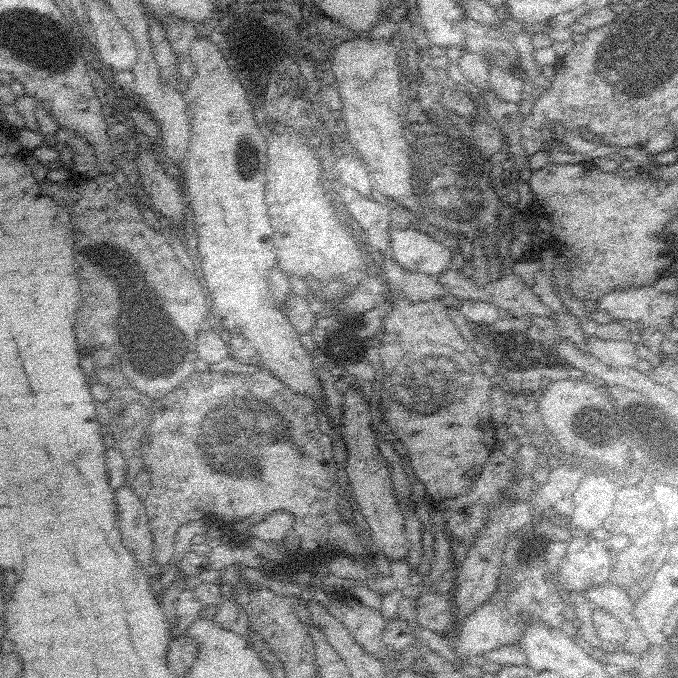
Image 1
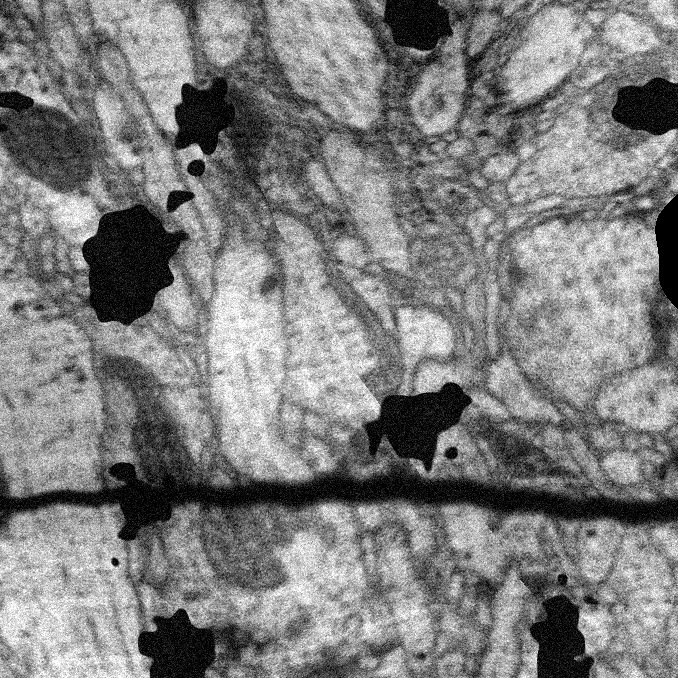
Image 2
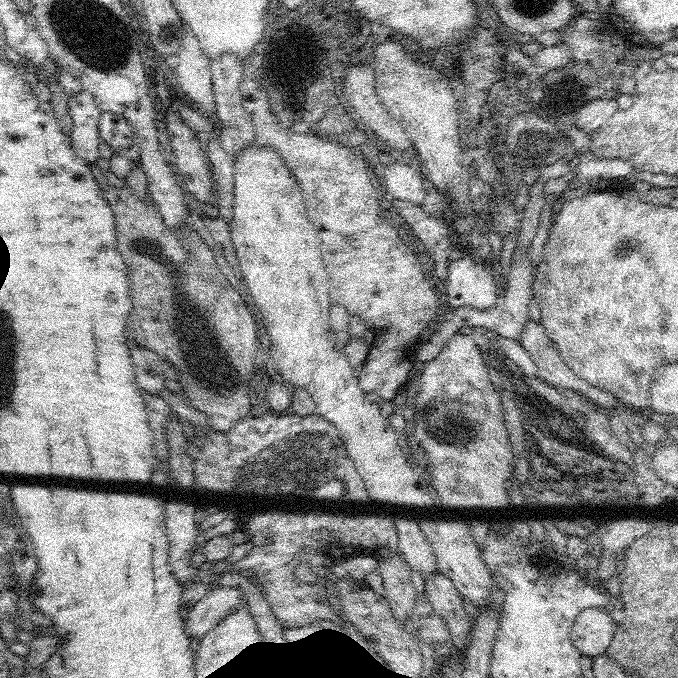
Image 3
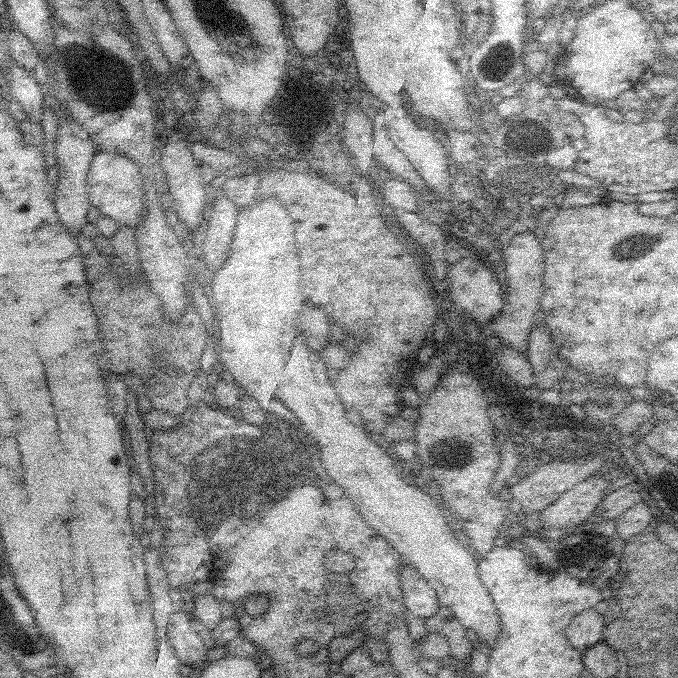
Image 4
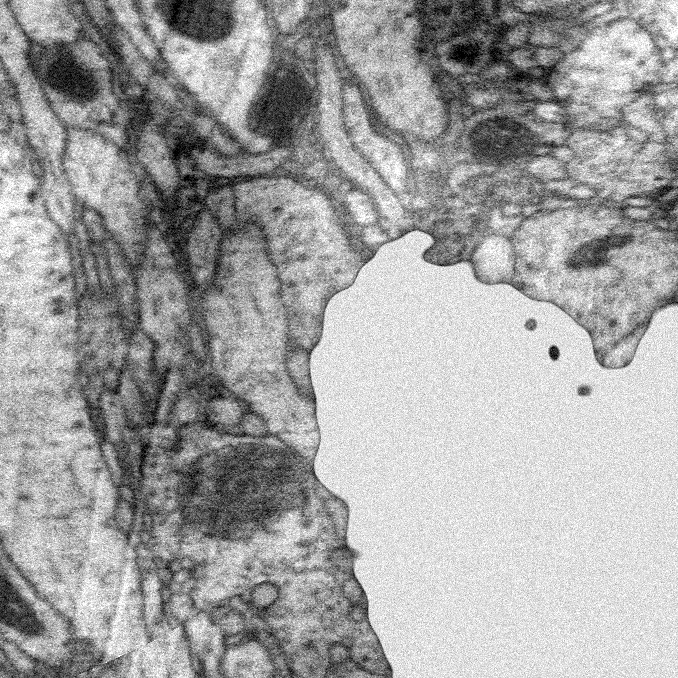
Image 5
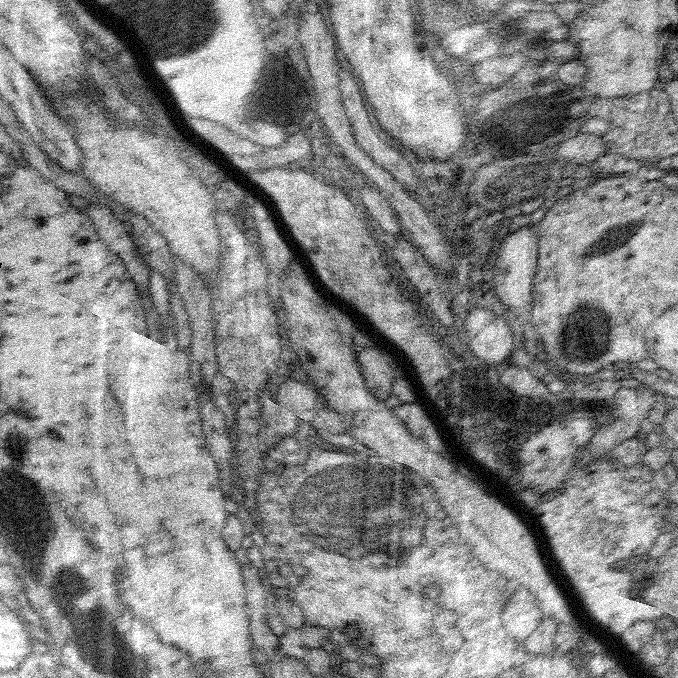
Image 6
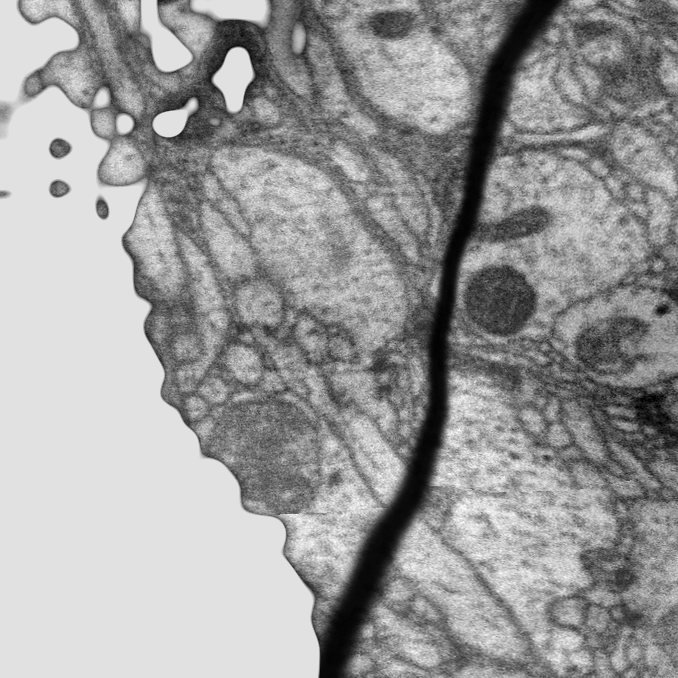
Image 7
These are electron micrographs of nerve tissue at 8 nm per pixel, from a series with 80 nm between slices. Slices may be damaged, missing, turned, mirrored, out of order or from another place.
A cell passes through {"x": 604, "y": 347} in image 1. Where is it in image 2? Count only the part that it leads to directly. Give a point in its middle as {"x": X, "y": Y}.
{"x": 621, "y": 467}

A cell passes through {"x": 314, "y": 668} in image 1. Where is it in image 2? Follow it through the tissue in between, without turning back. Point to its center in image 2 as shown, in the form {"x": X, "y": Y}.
{"x": 247, "y": 543}

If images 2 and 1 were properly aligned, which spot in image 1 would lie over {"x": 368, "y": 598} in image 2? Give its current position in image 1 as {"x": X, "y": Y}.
{"x": 344, "y": 511}

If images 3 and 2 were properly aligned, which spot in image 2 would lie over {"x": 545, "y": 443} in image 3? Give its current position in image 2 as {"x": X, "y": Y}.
{"x": 513, "y": 481}

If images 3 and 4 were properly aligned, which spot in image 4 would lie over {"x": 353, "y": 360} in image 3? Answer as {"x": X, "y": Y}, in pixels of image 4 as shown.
{"x": 330, "y": 362}

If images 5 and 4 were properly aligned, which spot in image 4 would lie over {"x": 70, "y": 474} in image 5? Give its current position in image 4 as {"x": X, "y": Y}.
{"x": 89, "y": 463}

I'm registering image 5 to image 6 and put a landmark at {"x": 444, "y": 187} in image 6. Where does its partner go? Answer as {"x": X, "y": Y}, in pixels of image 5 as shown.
{"x": 422, "y": 177}

